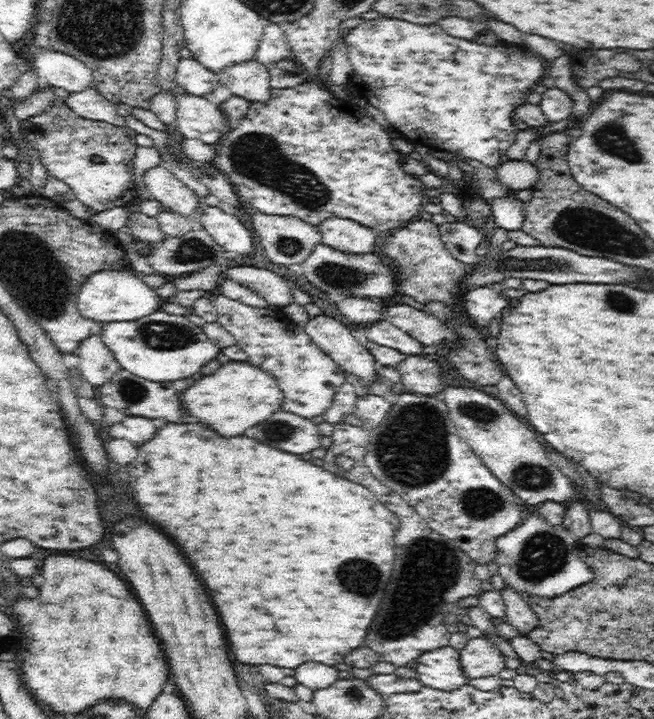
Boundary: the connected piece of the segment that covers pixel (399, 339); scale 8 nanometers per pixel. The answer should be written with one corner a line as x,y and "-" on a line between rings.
387,318
381,319
370,326
354,326
368,334
367,338
382,346
392,347
405,355
422,355
424,354
424,345
420,341
412,338
402,329
394,326

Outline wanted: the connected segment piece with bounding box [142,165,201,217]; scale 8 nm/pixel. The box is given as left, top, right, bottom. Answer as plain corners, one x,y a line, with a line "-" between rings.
160,165
154,166
142,176
142,179
150,195
168,210
185,217
198,215
201,210
196,193
172,170

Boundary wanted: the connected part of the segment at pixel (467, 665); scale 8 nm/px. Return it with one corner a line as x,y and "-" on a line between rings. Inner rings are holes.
485,635
471,638
460,650
460,665
470,679
498,675
504,670
505,659
498,646

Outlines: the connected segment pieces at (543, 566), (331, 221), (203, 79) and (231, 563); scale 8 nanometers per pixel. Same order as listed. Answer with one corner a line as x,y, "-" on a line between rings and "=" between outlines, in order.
531,513
514,529
497,538
498,574
518,593
554,598
594,579
594,572
579,558
579,538
572,529
551,525
540,513
=
330,217
318,227
322,234
320,242
338,250
354,254
377,250
374,242
376,242
378,233
356,221
=
193,57
180,59
175,77
178,87
195,96
208,95
218,84
217,73
=
190,418
188,424
166,424
160,428
152,440
138,448
138,458
130,464
130,484
136,490
136,500
142,510
166,532
174,538
174,542
188,556
192,566
200,572
208,594
216,602
218,614
226,628
226,636
230,646
234,646
234,656
244,664
274,664
280,668
296,668
308,660
316,660
328,666
343,663
344,656
350,648
358,648
368,632
370,622
374,620
378,606
384,598
386,586
390,584
392,564
394,564
394,534
400,526
400,517
395,511
382,504
377,494
367,487
346,480
322,466
316,466
308,460
298,458
296,454
288,454
284,450
266,446
256,438
234,436
224,438
216,434
216,430
204,426
202,422
194,422

